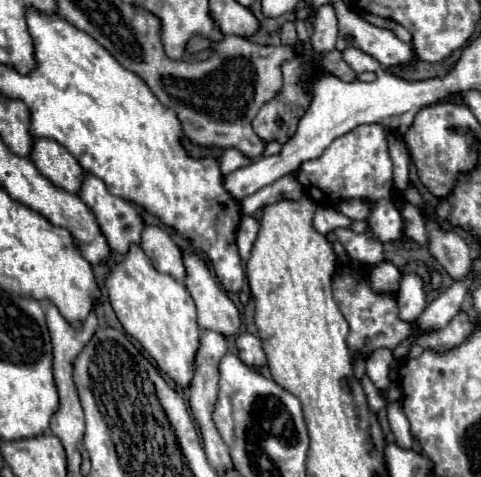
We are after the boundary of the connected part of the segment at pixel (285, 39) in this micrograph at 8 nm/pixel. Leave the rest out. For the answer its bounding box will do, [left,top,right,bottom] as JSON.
[280,22,298,44]

